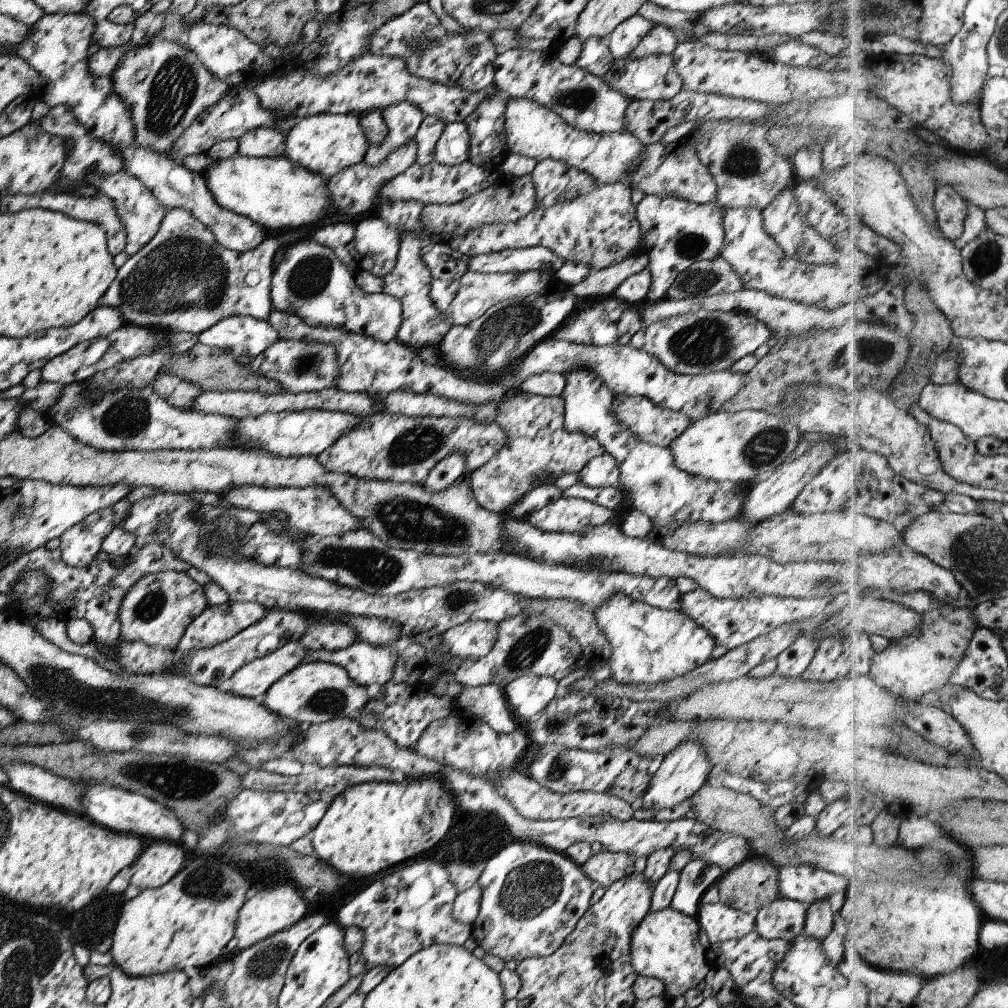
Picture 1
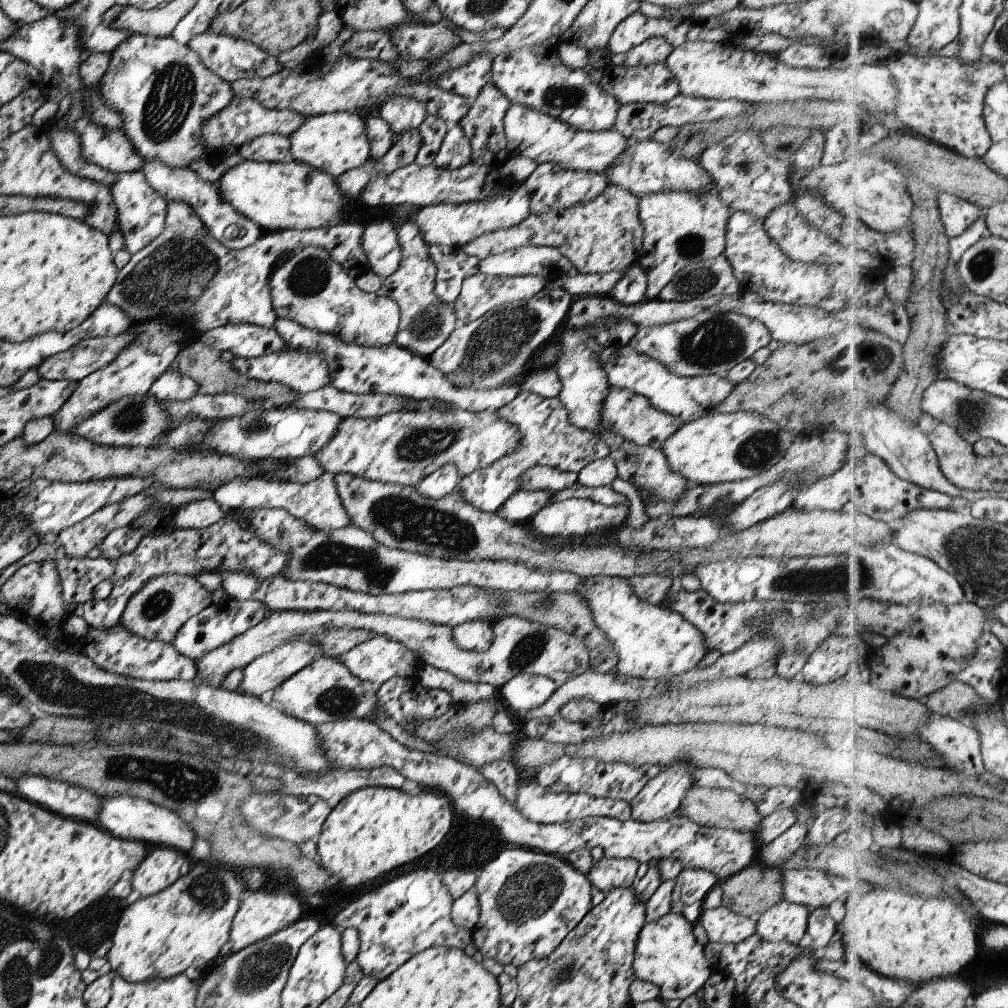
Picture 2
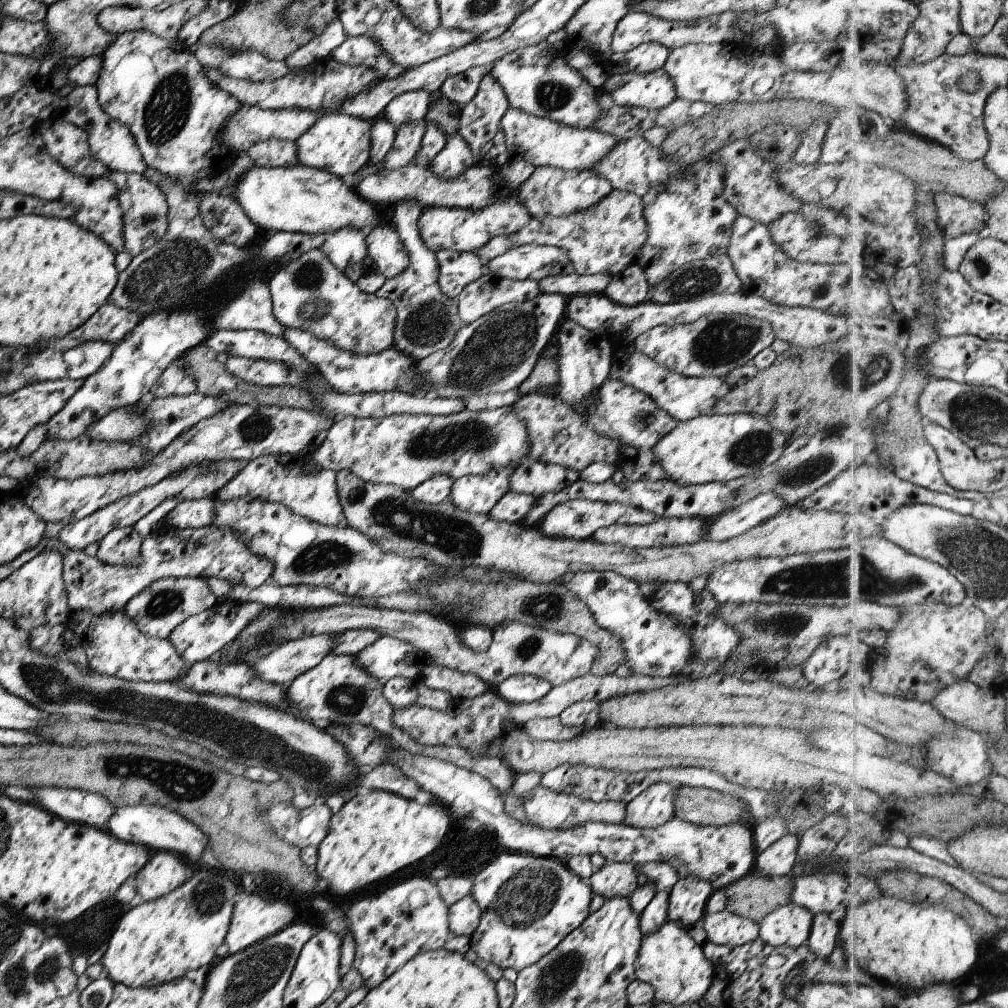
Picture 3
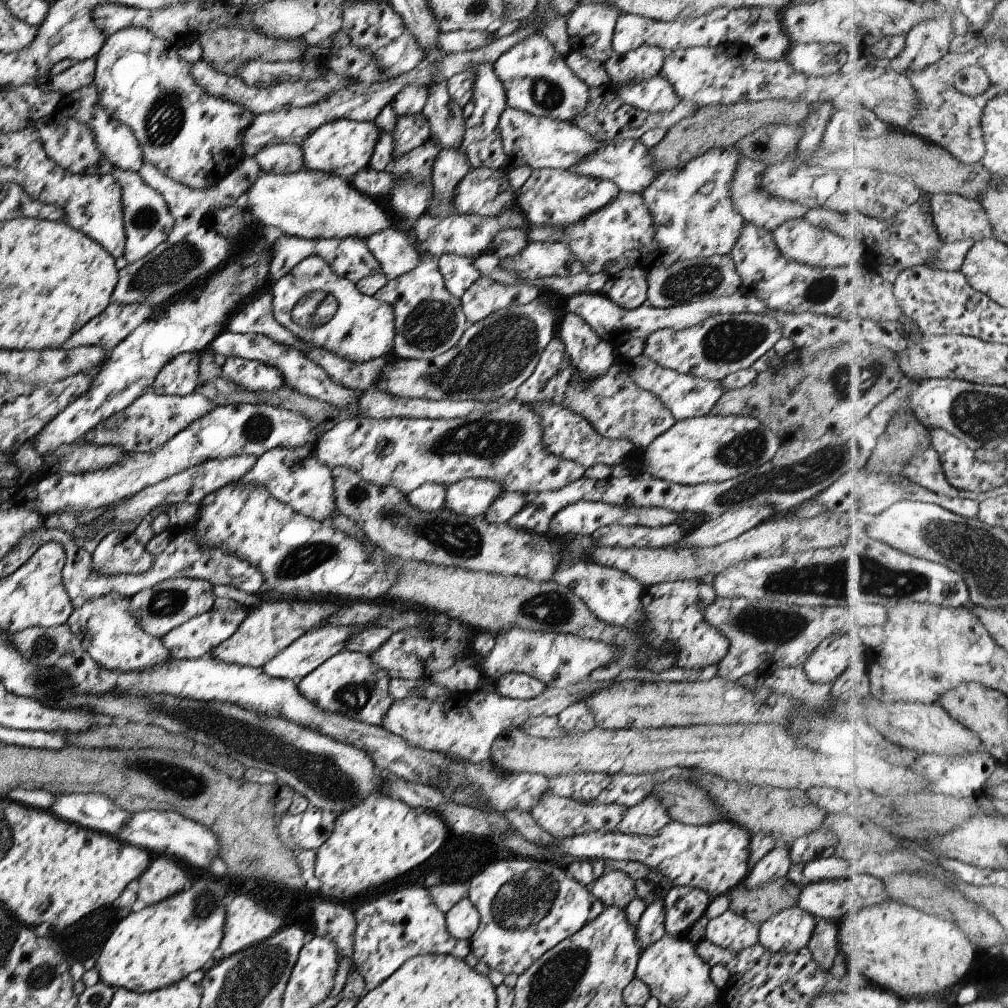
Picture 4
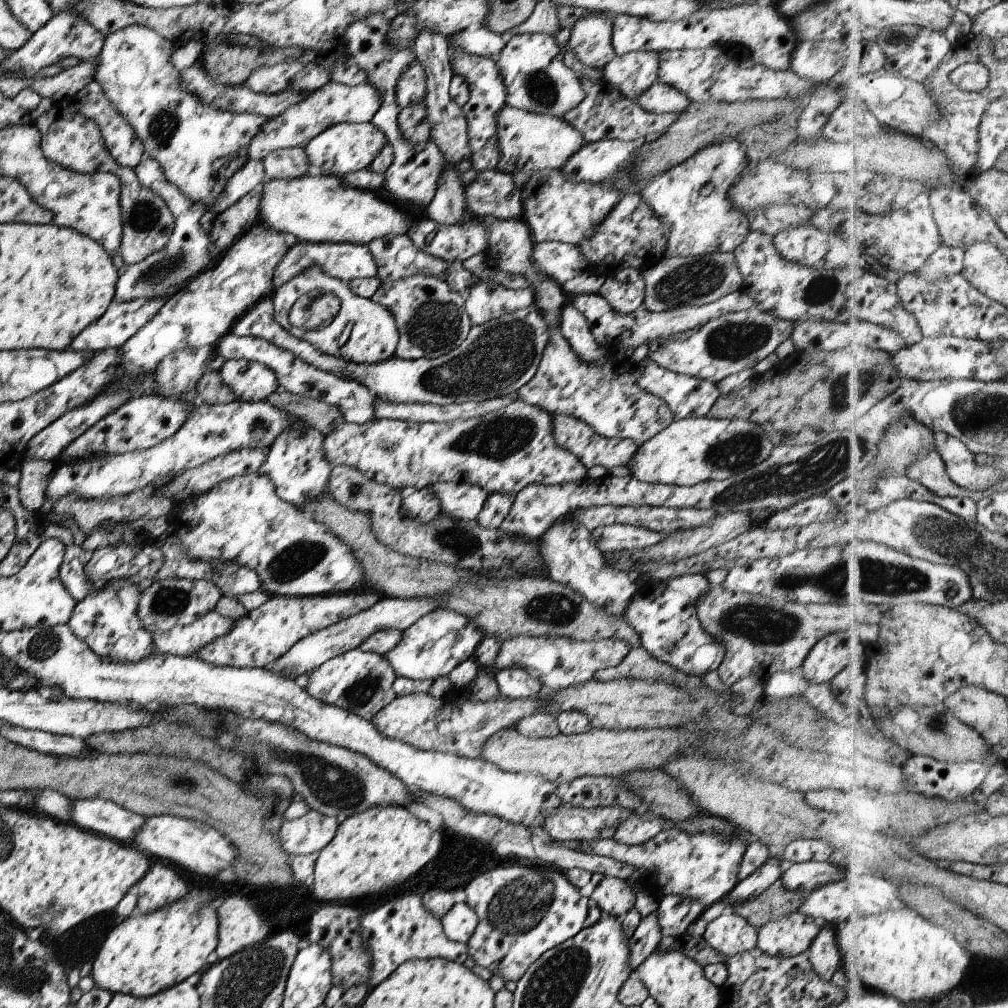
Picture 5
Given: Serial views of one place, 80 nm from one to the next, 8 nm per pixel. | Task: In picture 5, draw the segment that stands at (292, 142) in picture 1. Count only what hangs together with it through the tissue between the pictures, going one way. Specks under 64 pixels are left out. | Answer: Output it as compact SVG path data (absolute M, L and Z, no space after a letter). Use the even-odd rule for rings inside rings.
M371 122L338 123L325 128L317 136L313 136L305 147L305 158L308 165L320 169L321 175L344 177L347 174L368 168L371 160L377 156L386 139L383 134L373 127Z

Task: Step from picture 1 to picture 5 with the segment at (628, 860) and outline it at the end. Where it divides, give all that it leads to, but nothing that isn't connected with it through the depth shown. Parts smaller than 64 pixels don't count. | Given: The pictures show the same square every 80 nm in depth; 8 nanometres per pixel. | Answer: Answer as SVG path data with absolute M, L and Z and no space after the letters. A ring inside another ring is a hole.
M605 876L595 886L590 899L599 908L601 916L622 918L631 908L634 908L634 893L626 879Z

